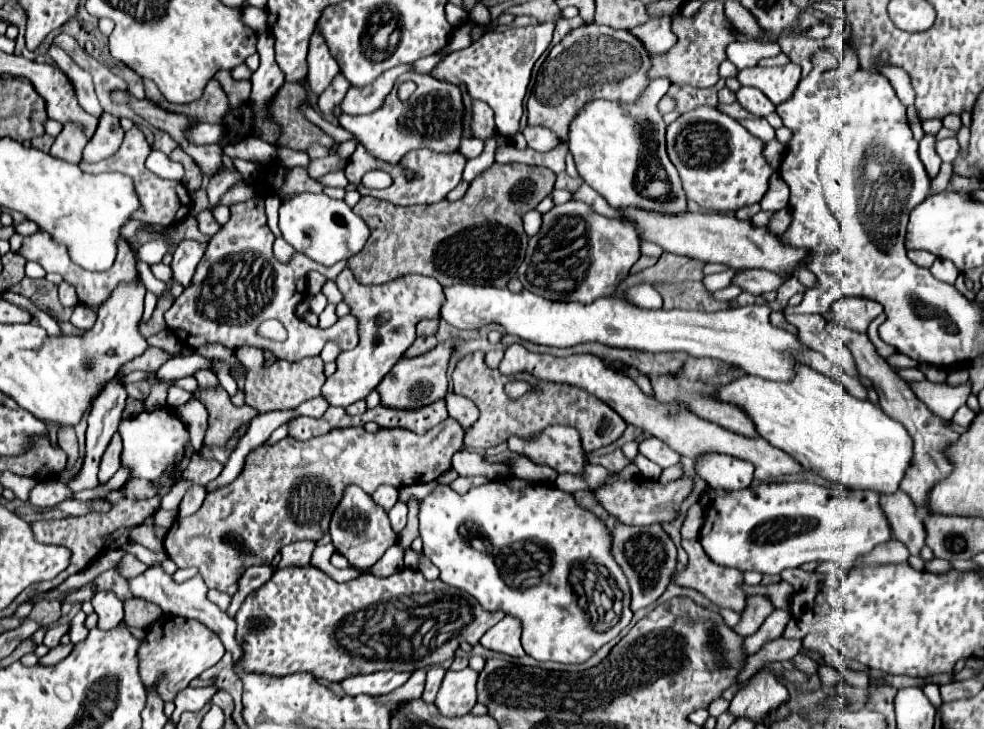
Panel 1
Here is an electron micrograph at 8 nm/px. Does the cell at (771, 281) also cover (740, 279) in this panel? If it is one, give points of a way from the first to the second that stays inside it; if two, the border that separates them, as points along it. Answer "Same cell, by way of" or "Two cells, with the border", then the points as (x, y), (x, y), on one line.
Same cell, by way of (750, 274)

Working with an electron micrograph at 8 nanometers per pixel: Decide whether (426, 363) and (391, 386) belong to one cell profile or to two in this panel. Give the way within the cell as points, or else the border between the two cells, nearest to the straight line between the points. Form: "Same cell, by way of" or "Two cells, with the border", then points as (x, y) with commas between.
Same cell, by way of (415, 364), (392, 387)

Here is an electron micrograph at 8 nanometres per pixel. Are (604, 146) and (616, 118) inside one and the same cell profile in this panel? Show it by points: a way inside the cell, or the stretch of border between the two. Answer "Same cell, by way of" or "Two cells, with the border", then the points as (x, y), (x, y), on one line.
Same cell, by way of (613, 146)

